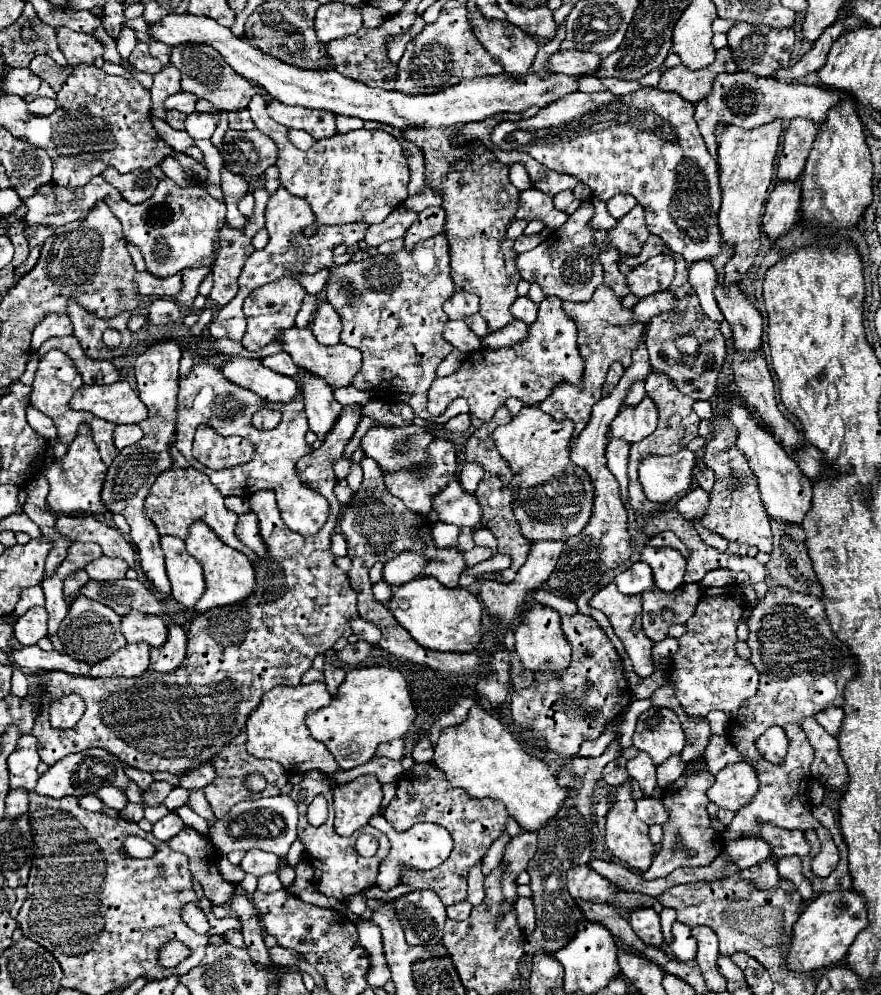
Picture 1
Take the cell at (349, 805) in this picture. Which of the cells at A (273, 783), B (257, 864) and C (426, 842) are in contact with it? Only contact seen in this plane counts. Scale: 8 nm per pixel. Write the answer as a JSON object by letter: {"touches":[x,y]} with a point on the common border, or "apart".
{"A":"apart","B":"apart","C":{"touches":[373,817]}}

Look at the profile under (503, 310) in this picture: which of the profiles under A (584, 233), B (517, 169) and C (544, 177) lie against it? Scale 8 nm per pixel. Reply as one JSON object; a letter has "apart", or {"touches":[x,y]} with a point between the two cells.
{"A":{"touches":[517,267]},"B":{"touches":[511,181]},"C":{"touches":[499,159]}}

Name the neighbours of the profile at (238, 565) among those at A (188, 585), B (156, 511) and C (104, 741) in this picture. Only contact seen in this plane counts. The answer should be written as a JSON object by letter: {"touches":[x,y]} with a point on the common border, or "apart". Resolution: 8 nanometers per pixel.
{"A":{"touches":[202,572]},"B":{"touches":[220,540]},"C":{"touches":[239,601]}}

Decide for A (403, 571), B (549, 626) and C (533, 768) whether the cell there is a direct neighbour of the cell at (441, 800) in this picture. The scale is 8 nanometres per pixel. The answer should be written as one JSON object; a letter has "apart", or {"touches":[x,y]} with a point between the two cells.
{"A":"apart","B":"apart","C":{"touches":[467,793]}}

